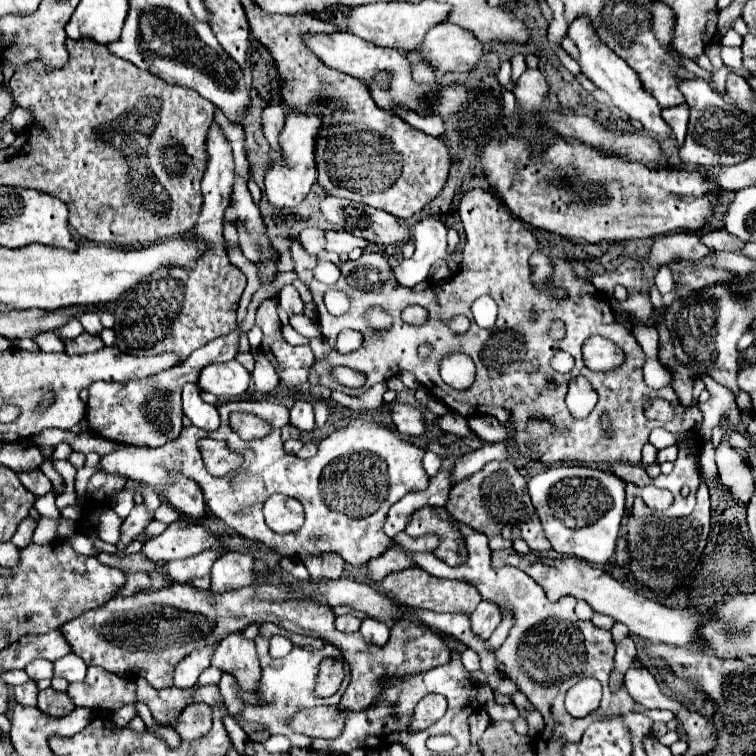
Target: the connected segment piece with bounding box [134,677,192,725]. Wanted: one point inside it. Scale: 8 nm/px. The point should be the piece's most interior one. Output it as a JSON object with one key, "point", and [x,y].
{"point":[165,704]}

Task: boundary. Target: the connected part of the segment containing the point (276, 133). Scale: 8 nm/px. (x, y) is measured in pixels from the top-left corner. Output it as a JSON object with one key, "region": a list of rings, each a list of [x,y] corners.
{"region":[[[268,105],[266,109],[264,109],[264,113],[262,113],[262,125],[264,125],[264,135],[266,135],[266,139],[268,139],[268,143],[270,143],[270,147],[274,149],[274,151],[282,151],[280,149],[280,143],[278,143],[278,137],[280,137],[280,131],[282,131],[282,127],[284,127],[284,119],[286,119],[286,115],[282,113],[282,105]]]}

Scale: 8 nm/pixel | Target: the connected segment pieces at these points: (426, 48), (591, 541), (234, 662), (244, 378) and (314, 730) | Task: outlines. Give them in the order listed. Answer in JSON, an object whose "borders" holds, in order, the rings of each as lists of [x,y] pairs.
{"borders":[[[[440,23],[430,29],[418,49],[414,49],[424,61],[428,61],[440,75],[468,73],[482,53],[478,43],[466,29],[458,25]]],[[[562,465],[530,477],[528,495],[556,553],[602,565],[612,559],[616,549],[624,515],[624,487],[624,479],[610,471],[586,465]]],[[[230,633],[230,635],[218,645],[212,665],[222,669],[222,671],[226,671],[226,673],[230,673],[230,675],[234,675],[236,681],[240,683],[240,687],[242,687],[244,691],[256,689],[256,681],[260,679],[260,663],[258,663],[258,657],[256,657],[256,645],[254,645],[254,641],[246,639],[242,633]]],[[[238,361],[208,365],[200,371],[198,381],[198,387],[218,397],[238,397],[248,389],[248,385],[250,373]]],[[[332,707],[302,709],[294,713],[290,719],[292,721],[288,721],[288,725],[292,731],[322,739],[334,739],[344,725],[344,717],[340,713],[332,713]]]]}

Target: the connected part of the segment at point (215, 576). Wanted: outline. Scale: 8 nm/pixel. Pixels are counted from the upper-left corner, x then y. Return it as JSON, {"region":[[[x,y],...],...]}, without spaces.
{"region":[[[224,553],[212,567],[212,591],[234,591],[250,587],[256,581],[266,581],[274,575],[272,569],[262,573],[254,571],[254,557],[250,553]]]}

